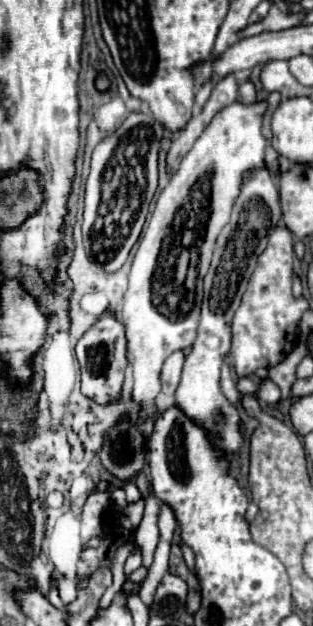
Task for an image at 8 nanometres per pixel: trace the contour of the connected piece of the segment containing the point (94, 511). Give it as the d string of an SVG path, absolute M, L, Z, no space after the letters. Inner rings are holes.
M101 482L97 486L97 490L89 496L85 510L83 510L83 524L81 524L81 536L89 538L91 534L97 534L103 530L103 510L111 500L111 492L109 492L111 484Z

